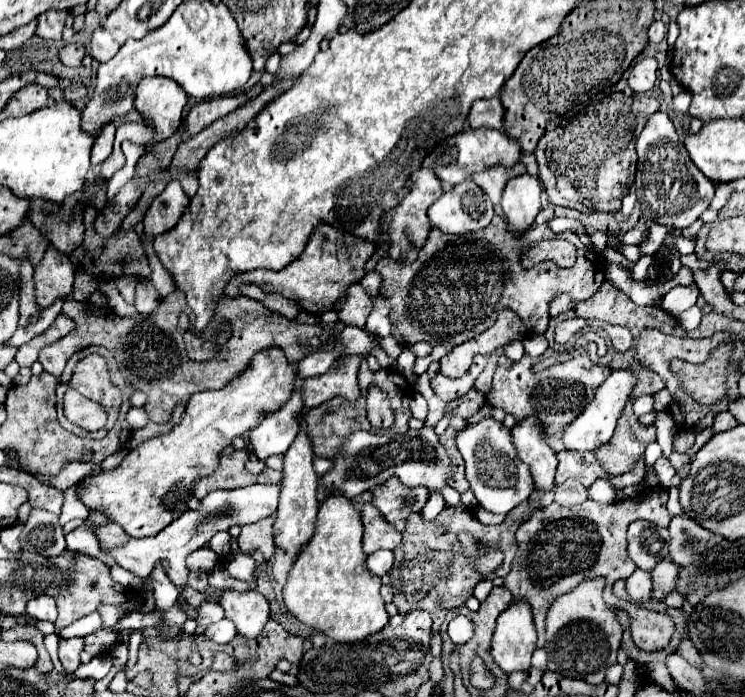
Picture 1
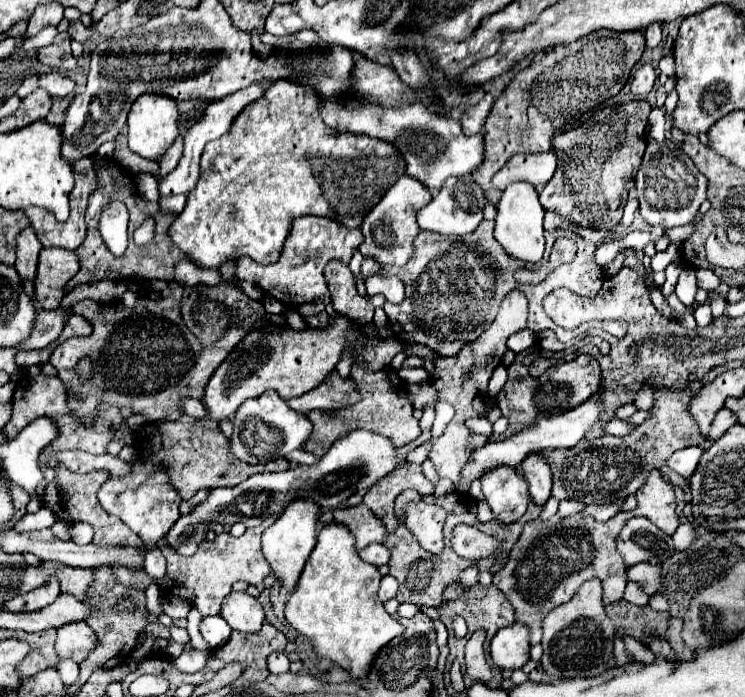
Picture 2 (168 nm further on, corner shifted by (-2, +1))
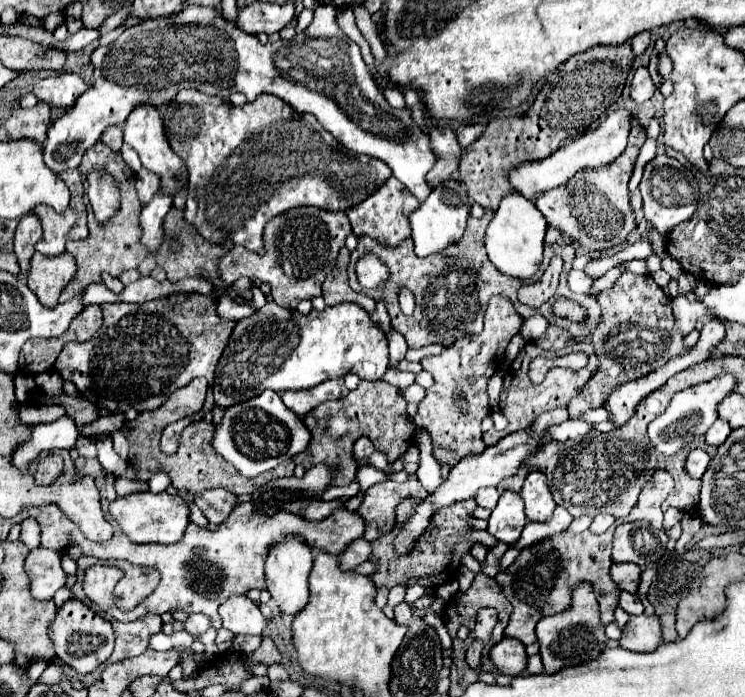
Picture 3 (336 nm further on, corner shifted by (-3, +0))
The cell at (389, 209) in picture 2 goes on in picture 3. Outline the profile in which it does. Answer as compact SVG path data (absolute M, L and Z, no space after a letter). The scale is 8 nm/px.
M389 177L379 191L375 191L371 197L367 197L367 201L361 201L359 205L347 209L347 217L351 221L353 233L357 237L361 235L369 235L373 239L377 239L381 245L387 247L395 247L399 245L403 239L407 239L411 235L411 227L409 227L409 213L415 211L419 207L419 201L415 195L411 195L411 191L401 185L395 177Z

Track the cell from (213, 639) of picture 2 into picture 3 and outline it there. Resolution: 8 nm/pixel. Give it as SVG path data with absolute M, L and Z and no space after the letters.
M189 615L189 617L187 617L187 621L185 621L183 625L185 625L185 631L187 631L187 633L191 633L193 637L203 635L203 633L211 627L209 619L207 619L207 617L203 617L203 615Z

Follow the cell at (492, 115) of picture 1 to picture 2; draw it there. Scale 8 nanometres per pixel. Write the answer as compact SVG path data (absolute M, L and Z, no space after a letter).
M486 94L476 106L468 108L462 118L460 118L460 124L462 124L462 130L466 136L472 136L476 132L480 132L484 128L484 122L490 114L490 108L494 104L494 96L492 94Z

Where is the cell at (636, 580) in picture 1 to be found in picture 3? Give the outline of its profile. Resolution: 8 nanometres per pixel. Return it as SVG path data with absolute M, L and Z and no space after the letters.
M621 591L619 607L623 607L629 615L641 615L643 613L643 603L639 601L639 597L633 593L627 593L627 591Z

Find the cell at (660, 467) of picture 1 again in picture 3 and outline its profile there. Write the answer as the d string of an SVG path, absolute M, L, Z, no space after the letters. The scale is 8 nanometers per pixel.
M703 449L691 451L689 457L687 457L687 471L689 471L689 475L695 477L695 479L701 479L703 473L707 471L709 461L711 461L711 457Z

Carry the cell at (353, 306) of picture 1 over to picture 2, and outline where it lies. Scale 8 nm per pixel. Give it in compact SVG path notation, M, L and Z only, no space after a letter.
M330 262L324 268L324 276L328 282L328 290L332 294L332 304L334 310L346 318L350 318L356 326L366 326L372 324L374 308L366 298L362 298L356 290L354 276L346 264L340 262Z

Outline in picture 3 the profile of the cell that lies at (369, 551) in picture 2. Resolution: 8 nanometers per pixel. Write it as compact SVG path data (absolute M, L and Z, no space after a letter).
M365 539L353 541L351 545L347 545L347 553L339 555L339 569L351 571L353 567L361 565L363 561L367 561L371 555L371 545Z

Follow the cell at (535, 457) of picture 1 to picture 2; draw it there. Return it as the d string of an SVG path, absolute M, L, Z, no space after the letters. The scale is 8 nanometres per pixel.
M530 452L530 456L522 462L522 474L528 480L530 498L536 504L544 504L550 498L552 490L552 468L546 458L538 452Z

